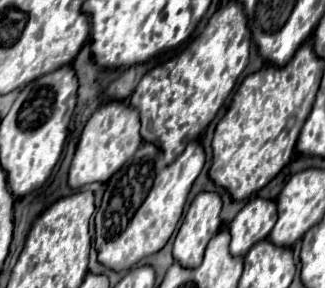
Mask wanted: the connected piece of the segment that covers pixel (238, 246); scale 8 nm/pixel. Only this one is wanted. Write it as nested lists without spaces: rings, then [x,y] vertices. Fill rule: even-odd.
[[[252,197],[230,223],[230,251],[234,257],[244,257],[252,245],[266,239],[276,221],[276,203]]]

